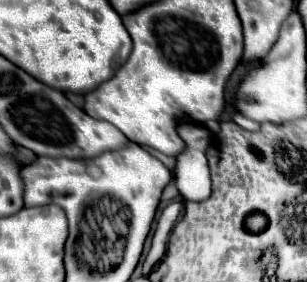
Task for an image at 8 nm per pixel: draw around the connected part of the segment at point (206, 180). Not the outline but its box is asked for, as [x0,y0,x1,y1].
[176,123,212,202]

